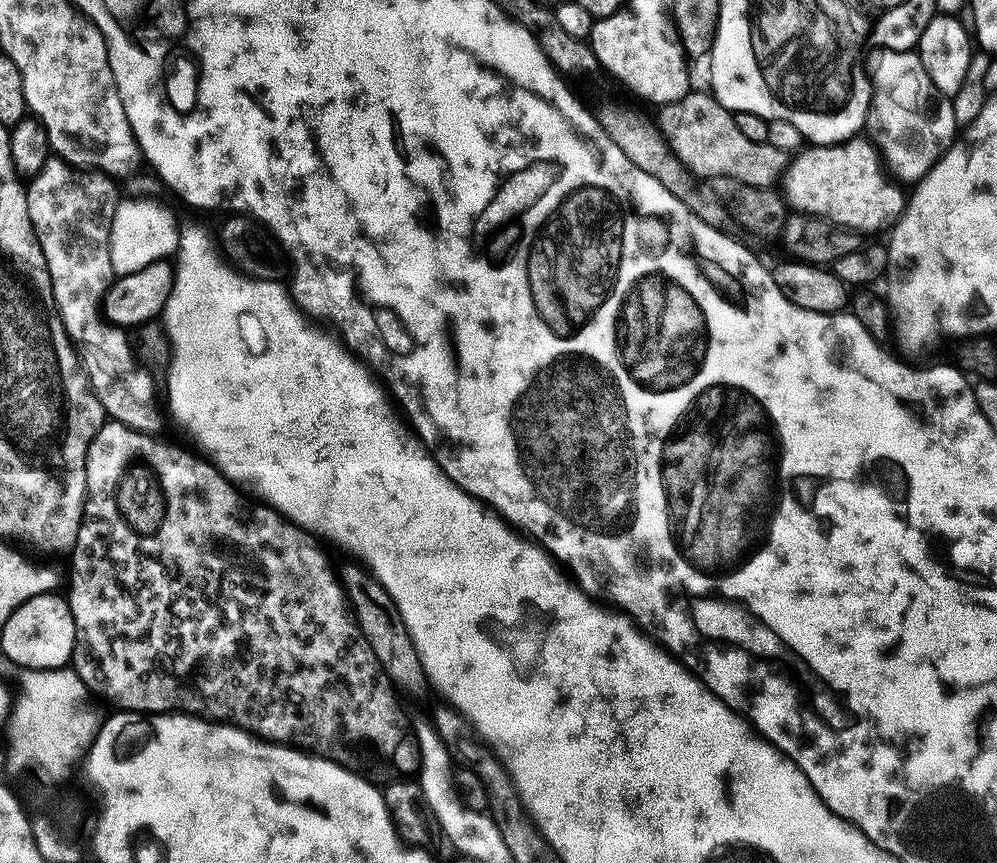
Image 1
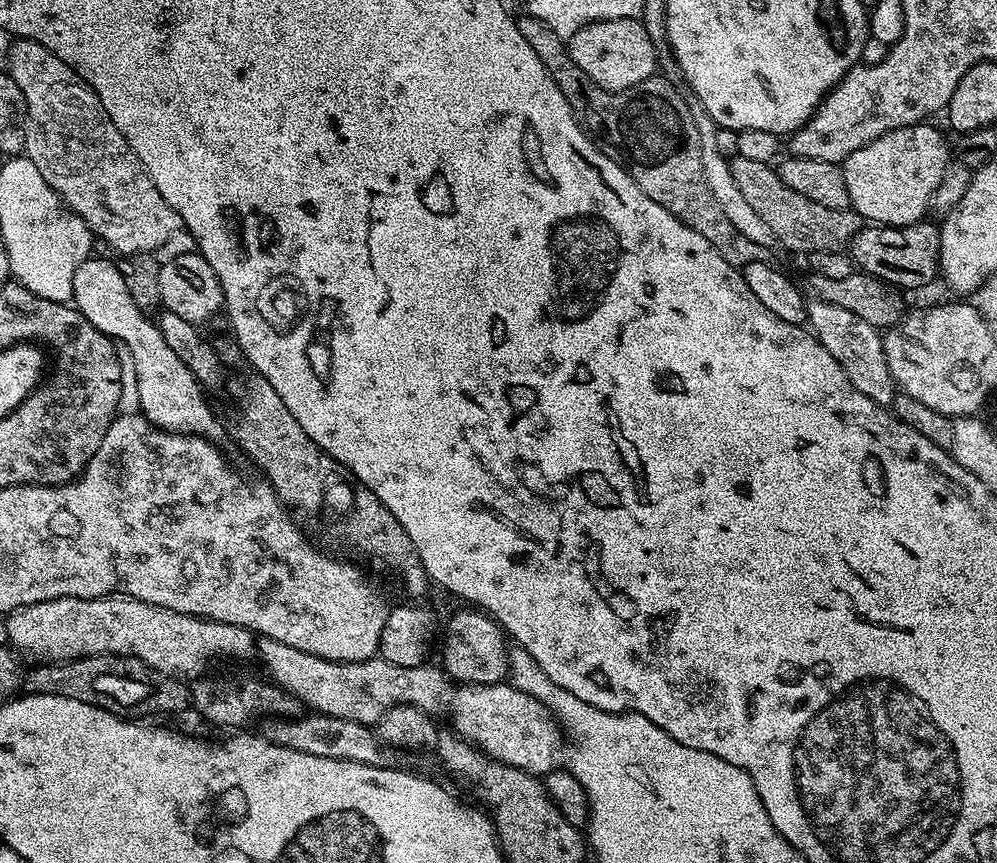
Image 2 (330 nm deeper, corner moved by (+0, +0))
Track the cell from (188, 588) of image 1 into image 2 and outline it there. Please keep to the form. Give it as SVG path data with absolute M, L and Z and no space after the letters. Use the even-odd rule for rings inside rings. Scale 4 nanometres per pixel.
M240 676L237 680L206 679L208 678L197 679L191 685L190 704L212 724L221 724L224 728L232 728L228 730L244 730L247 729L244 728L247 724L254 723L259 716L296 718L301 715L302 708L296 697L291 696L282 688L277 688L267 679L255 680L252 676Z

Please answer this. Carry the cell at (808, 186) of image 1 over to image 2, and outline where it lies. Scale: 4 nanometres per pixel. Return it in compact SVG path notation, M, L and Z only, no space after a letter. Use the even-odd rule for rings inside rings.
M921 122L909 128L895 128L844 159L842 167L851 211L873 225L894 228L919 224L925 219L930 198L950 163L949 141L947 144L943 134L930 125Z

